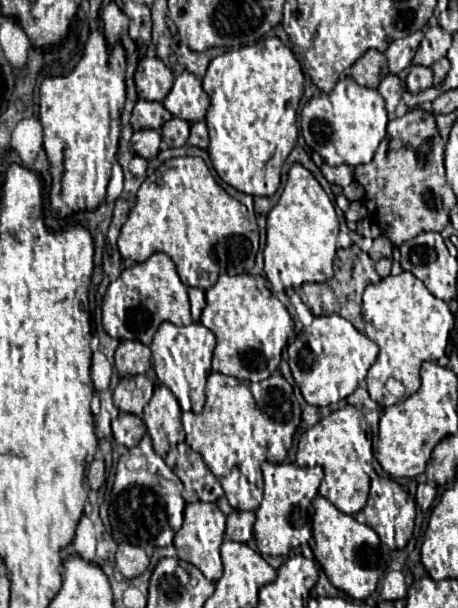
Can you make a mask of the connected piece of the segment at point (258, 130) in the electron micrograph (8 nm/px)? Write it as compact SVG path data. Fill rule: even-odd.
M275 36L267 40L263 38L253 46L243 46L235 52L225 52L209 62L207 74L203 78L203 90L211 100L205 118L210 138L207 151L213 168L223 182L251 196L273 196L277 192L283 162L299 136L297 116L299 100L303 96L303 80L305 76L299 60L291 48Z

